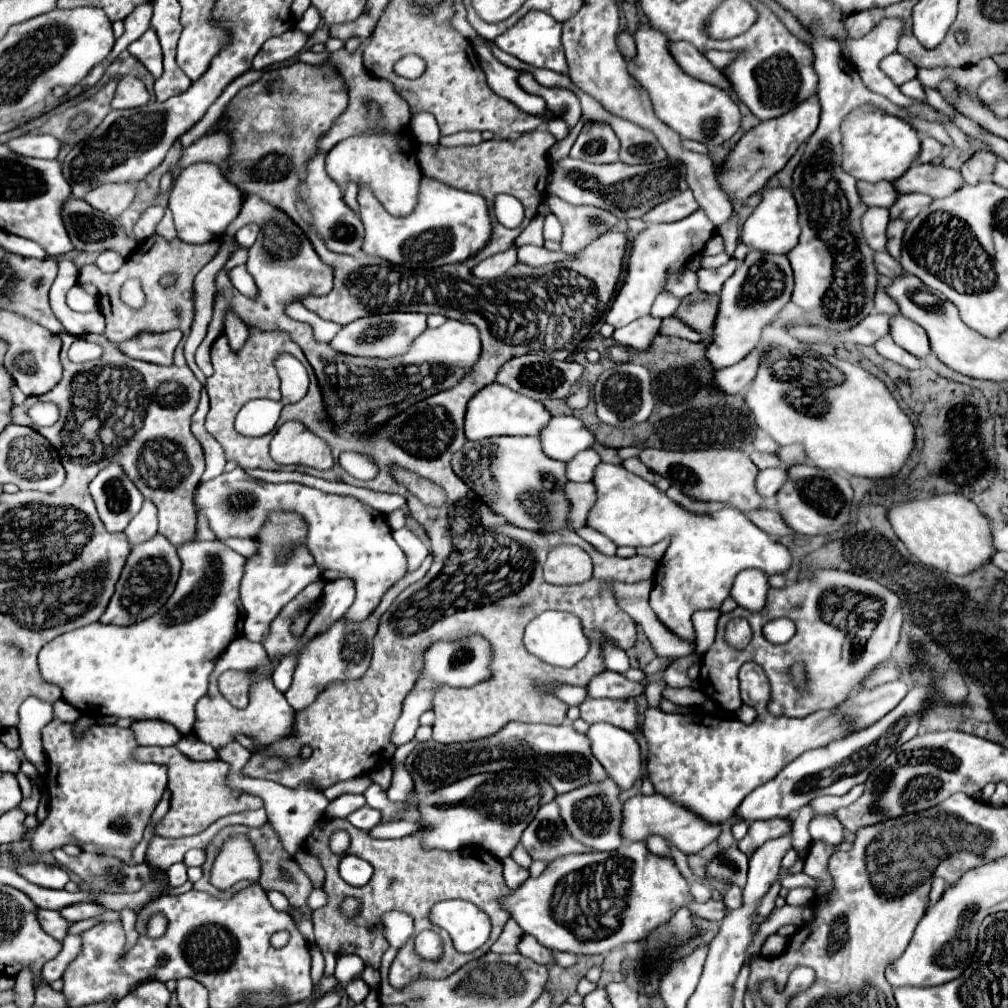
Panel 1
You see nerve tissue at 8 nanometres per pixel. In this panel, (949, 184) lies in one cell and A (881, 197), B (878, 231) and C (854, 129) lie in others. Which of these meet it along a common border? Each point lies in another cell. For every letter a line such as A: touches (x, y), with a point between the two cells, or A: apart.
A: touches (896, 188)
B: apart
C: touches (905, 172)

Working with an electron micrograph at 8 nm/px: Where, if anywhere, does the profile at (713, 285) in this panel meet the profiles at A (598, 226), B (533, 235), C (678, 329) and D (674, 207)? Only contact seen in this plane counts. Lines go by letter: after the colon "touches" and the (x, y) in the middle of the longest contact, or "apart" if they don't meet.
A: apart
B: apart
C: apart
D: apart

